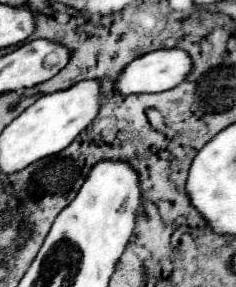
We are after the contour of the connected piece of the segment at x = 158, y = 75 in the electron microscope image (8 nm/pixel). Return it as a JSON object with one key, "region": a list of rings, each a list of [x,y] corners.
{"region":[[[180,48],[156,50],[132,60],[114,84],[114,90],[128,96],[140,92],[164,92],[182,84],[192,72],[192,58]]]}

